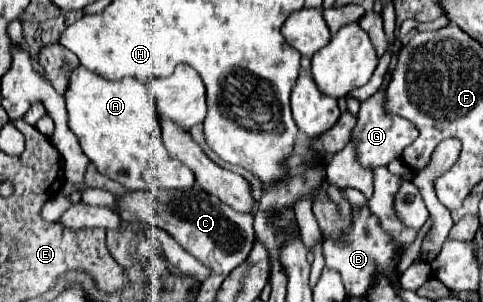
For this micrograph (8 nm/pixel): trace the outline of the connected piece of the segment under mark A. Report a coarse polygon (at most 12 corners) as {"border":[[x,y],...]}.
{"border":[[80,66],[70,130],[128,190],[188,190],[154,94]]}

